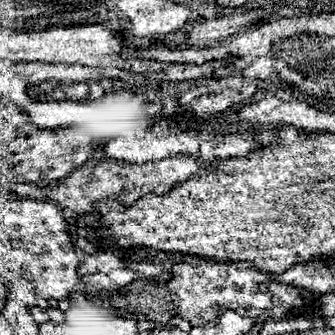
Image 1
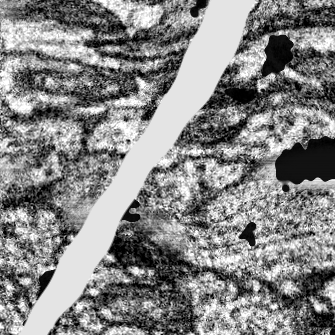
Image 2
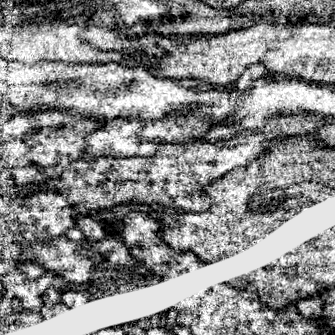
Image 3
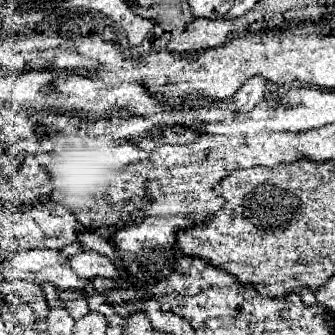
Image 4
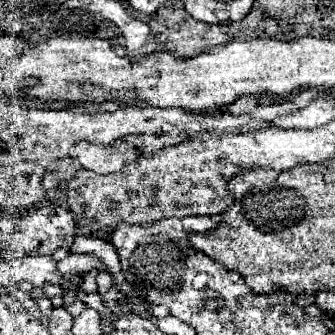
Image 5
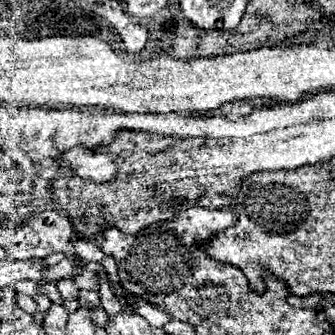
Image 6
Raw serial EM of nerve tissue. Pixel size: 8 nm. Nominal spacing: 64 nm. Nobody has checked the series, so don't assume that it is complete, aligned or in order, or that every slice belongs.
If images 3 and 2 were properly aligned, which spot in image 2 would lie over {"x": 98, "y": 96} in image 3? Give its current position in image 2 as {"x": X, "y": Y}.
{"x": 94, "y": 94}

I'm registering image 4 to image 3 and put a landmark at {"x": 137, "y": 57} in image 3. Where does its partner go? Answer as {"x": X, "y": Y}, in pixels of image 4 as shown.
{"x": 141, "y": 70}

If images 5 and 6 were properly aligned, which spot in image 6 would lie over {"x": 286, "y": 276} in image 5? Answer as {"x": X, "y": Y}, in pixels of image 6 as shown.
{"x": 285, "y": 278}

